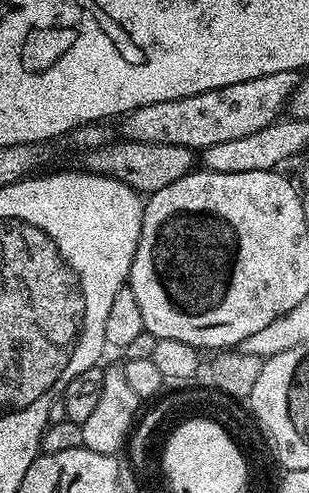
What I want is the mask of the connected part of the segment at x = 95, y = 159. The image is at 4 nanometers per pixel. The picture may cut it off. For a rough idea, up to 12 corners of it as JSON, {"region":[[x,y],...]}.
{"region":[[117,142],[82,155],[88,174],[143,196],[197,166],[187,146]]}

